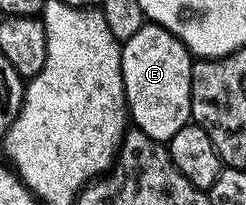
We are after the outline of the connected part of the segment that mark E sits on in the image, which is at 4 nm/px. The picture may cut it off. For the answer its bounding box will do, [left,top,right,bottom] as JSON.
[121,21,193,144]

